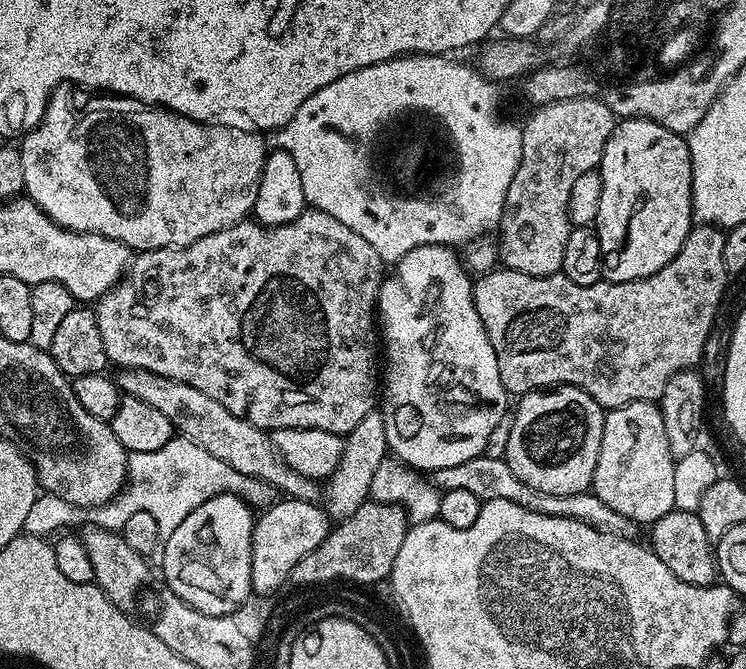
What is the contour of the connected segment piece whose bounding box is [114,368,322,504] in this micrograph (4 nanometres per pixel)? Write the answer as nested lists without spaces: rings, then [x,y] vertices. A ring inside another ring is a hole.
[[[125,368],[117,372],[119,373],[115,373],[114,379],[124,396],[138,398],[149,406],[154,406],[154,410],[166,414],[179,435],[202,446],[202,450],[214,454],[214,458],[222,458],[226,466],[234,466],[234,470],[238,470],[240,474],[266,482],[287,499],[311,504],[321,499],[321,485],[306,478],[306,474],[298,474],[298,470],[290,470],[290,466],[286,466],[286,462],[276,455],[272,437],[265,429],[254,426],[242,416],[230,414],[226,406],[221,406],[219,402],[214,402],[214,398],[202,394],[202,390],[194,390],[194,386],[162,378],[141,368]]]

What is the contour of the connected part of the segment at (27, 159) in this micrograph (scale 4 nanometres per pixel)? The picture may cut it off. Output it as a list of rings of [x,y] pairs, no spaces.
[[[96,94],[92,101],[77,116],[63,116],[60,113],[59,99],[48,101],[48,109],[44,111],[44,119],[37,128],[23,137],[24,144],[19,145],[22,158],[22,174],[24,175],[23,191],[27,199],[33,200],[55,224],[61,228],[70,228],[73,232],[93,232],[111,240],[122,242],[126,247],[140,252],[153,252],[156,248],[185,248],[210,234],[226,230],[240,223],[255,209],[258,198],[258,186],[264,169],[263,135],[255,131],[243,132],[240,128],[223,128],[220,122],[201,122],[191,120],[189,116],[179,116],[169,112],[167,108],[142,104],[128,96],[115,94]]]

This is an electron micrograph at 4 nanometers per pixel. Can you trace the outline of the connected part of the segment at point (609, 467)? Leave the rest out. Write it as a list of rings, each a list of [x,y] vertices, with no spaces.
[[[639,400],[620,408],[609,408],[604,413],[602,450],[598,450],[598,464],[594,466],[590,491],[625,521],[650,526],[676,508],[675,465],[670,442],[666,442],[666,426],[662,422],[659,403]]]

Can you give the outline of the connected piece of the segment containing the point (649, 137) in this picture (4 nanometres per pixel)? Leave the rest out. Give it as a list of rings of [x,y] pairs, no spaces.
[[[635,118],[621,119],[610,134],[610,138],[602,150],[602,158],[600,159],[598,171],[602,178],[602,198],[598,202],[598,214],[596,215],[594,231],[596,237],[600,240],[603,279],[617,284],[618,282],[641,280],[650,274],[654,274],[658,270],[662,270],[662,266],[669,264],[678,254],[678,250],[682,250],[682,246],[688,237],[688,232],[694,226],[694,217],[692,214],[692,159],[690,158],[687,139],[685,139],[681,133],[666,130],[666,126],[662,126],[653,120],[638,120]]]

